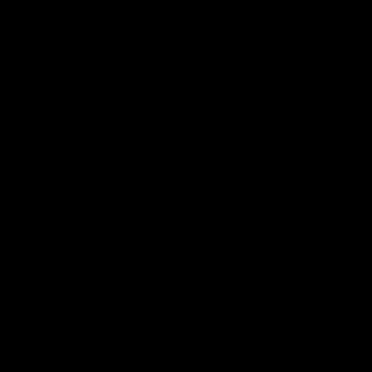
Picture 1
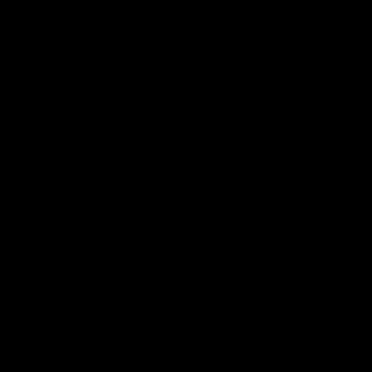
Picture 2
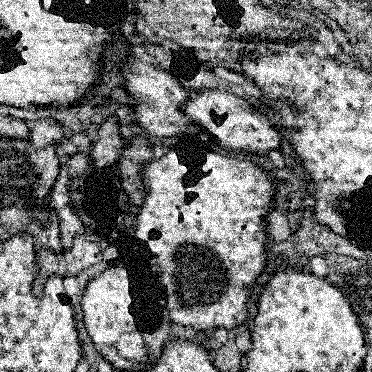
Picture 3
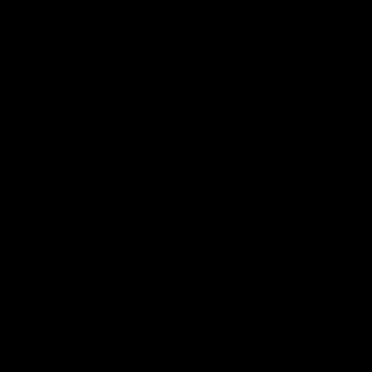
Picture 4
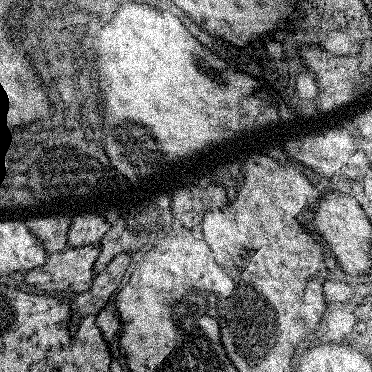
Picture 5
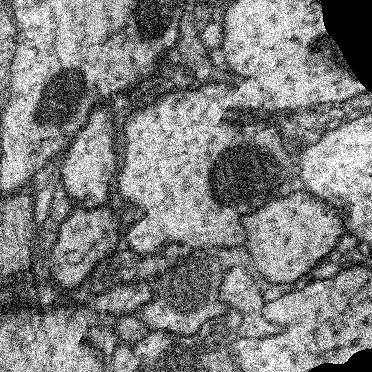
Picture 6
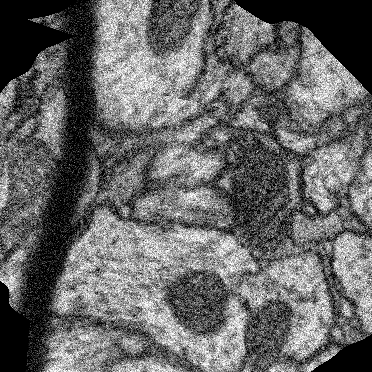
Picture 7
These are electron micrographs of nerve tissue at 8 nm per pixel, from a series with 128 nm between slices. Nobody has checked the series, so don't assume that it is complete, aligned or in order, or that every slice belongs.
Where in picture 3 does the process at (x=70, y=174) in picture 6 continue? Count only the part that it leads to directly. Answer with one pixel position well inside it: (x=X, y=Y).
(x=233, y=126)

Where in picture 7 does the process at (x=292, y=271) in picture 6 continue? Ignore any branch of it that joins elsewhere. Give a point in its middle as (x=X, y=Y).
(x=290, y=309)

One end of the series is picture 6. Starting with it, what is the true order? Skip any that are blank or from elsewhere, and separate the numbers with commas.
6, 3, 7, 5

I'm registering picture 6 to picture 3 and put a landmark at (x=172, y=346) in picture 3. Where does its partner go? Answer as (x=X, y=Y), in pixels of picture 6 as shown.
(x=316, y=174)

